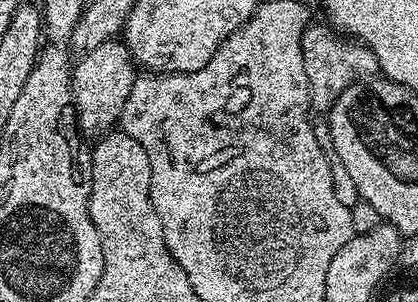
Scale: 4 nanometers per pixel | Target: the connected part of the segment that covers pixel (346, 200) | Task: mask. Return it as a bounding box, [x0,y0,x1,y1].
[301,24,381,207]

